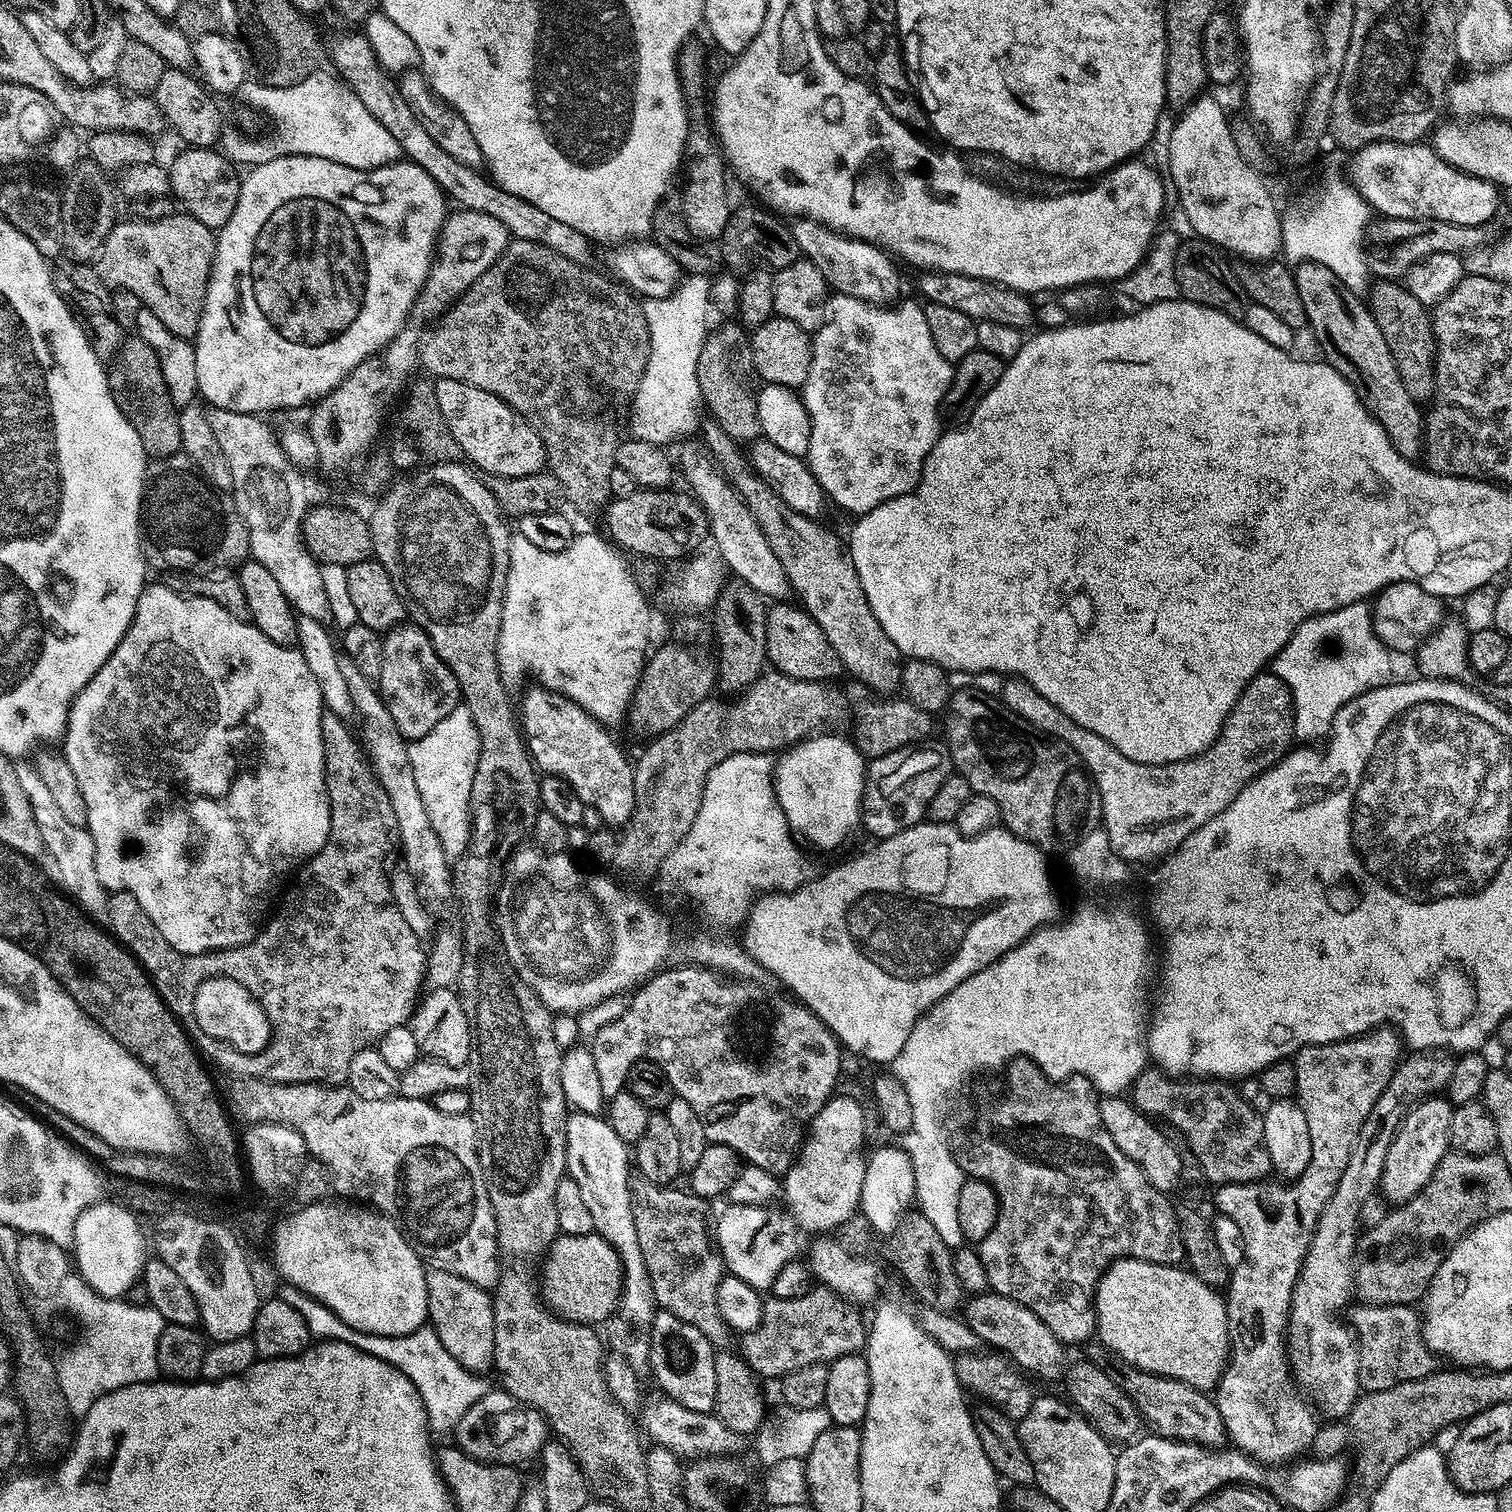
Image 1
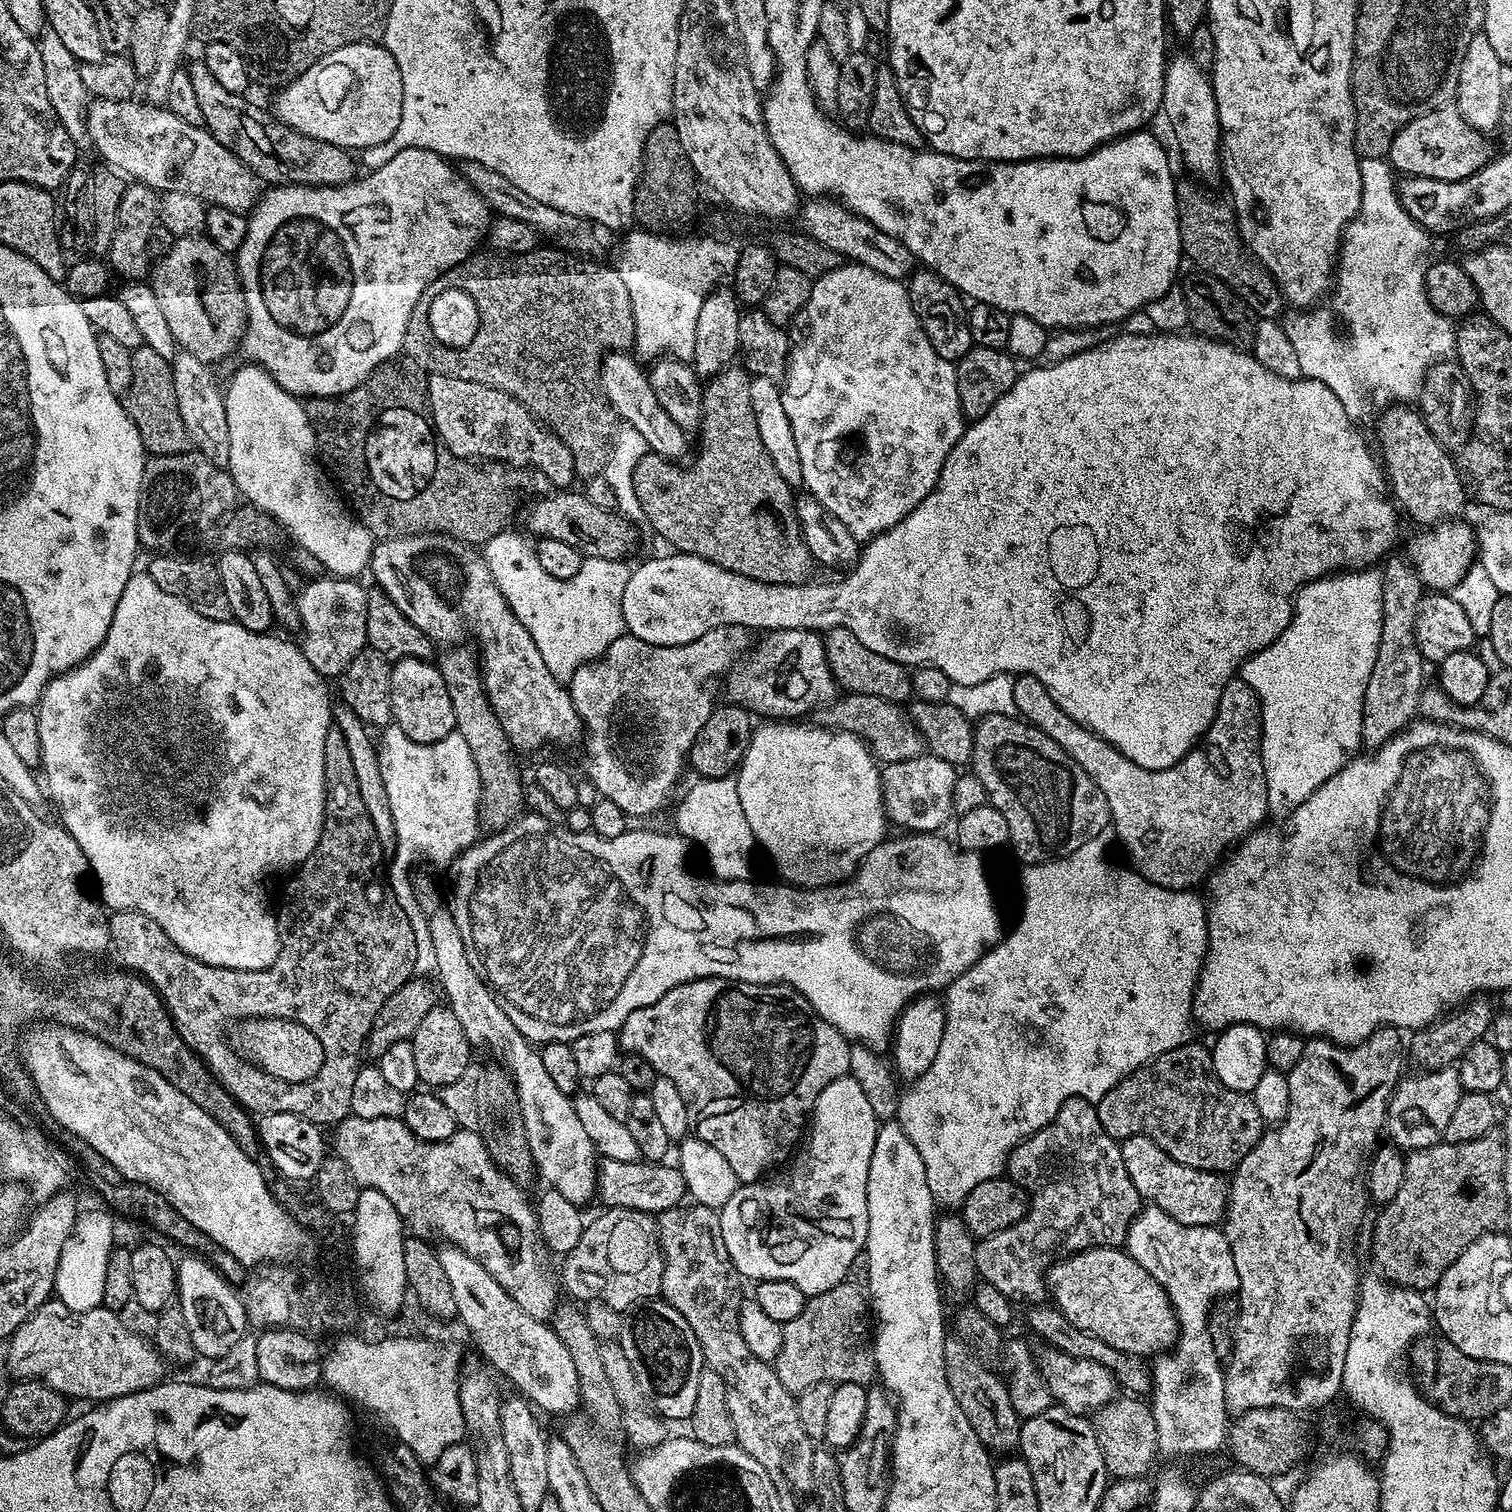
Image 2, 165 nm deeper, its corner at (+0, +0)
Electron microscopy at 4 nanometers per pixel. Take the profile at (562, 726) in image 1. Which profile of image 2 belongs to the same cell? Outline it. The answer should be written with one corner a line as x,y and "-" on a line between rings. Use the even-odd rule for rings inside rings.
495,586
489,588
484,591
481,589
475,597
476,611
478,610
476,632
484,643
484,660
482,656
484,689
488,692
488,701
494,706
513,749
521,753
532,752
543,744
572,744
579,736
581,739
580,715
574,706
572,695
561,681
554,678
554,674
550,674
544,655
540,653
538,646
534,646
534,638
530,638
530,630
526,630
526,626
522,626
520,619
512,613
500,589

